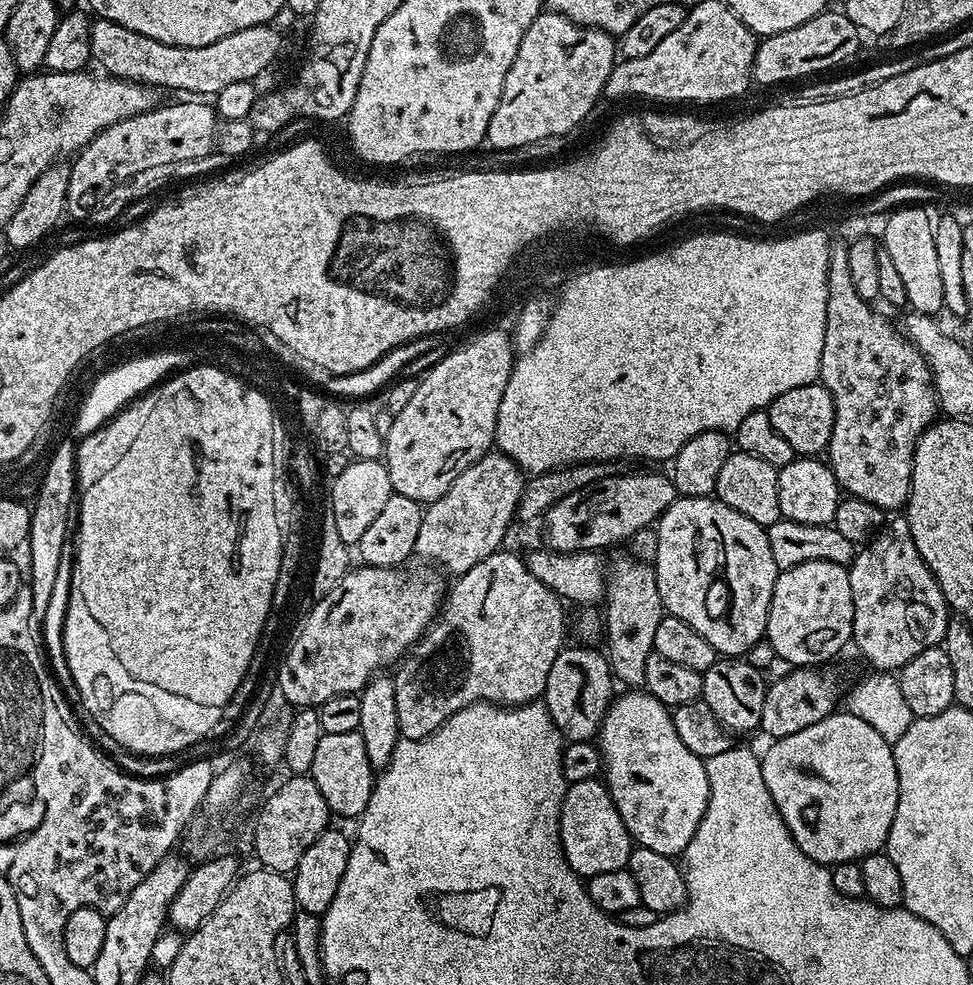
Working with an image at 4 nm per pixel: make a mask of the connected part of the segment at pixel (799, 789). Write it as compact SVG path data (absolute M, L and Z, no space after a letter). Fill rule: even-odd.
M837 710L832 715L822 718L822 722L814 722L814 726L806 726L806 730L798 730L798 734L781 736L769 744L772 745L769 746L768 753L763 753L760 761L762 778L766 778L766 790L770 790L770 798L774 798L794 842L798 842L800 849L810 858L814 858L814 862L825 866L835 866L851 860L859 862L864 857L881 851L887 845L890 826L894 822L894 814L898 810L898 798L900 797L898 770L894 766L892 744L886 738L882 738L882 734L878 734L878 730L874 730L874 726L866 726L866 722L862 722L862 718L854 718L854 714L850 714L847 710Z

